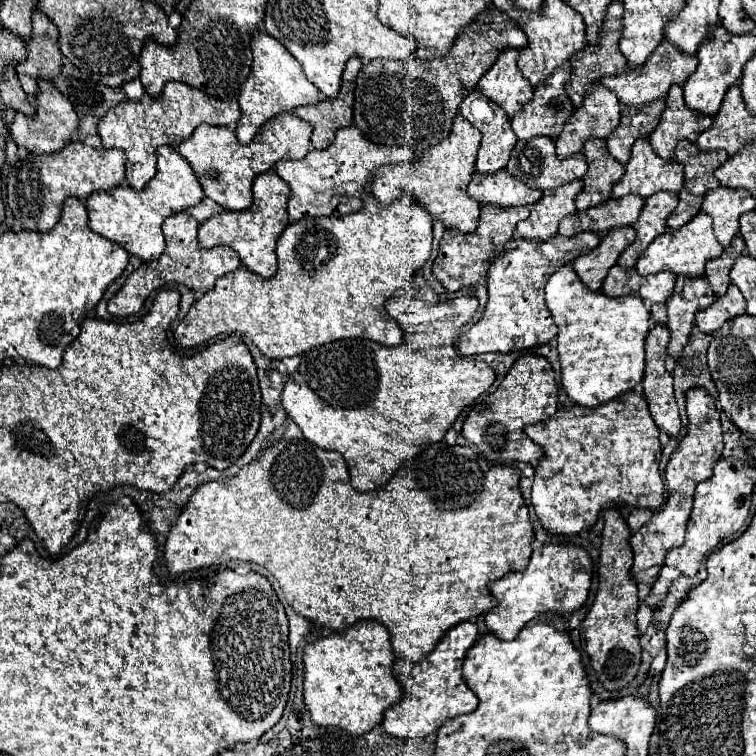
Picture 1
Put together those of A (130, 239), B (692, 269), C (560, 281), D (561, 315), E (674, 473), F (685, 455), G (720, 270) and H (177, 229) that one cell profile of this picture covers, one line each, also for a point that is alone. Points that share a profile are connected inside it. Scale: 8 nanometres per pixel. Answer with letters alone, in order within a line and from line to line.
A
B
C D
E F
G
H

